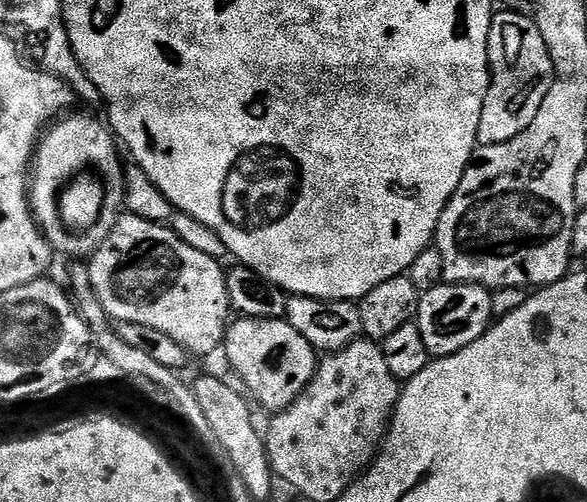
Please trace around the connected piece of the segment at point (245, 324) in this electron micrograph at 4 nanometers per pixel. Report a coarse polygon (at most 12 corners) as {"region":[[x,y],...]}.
{"region":[[237,317],[227,365],[268,412],[297,402],[318,351],[284,318]]}

